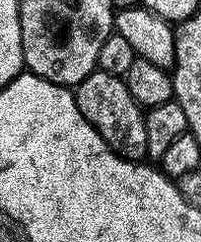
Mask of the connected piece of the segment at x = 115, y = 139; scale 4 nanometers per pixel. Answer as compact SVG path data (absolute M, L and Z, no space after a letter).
M95 71L87 75L87 79L75 86L75 96L79 111L83 111L83 119L99 131L103 143L111 147L120 157L129 161L144 162L147 157L147 123L145 110L139 103L135 103L131 91L127 91L124 77L116 77L110 73Z

